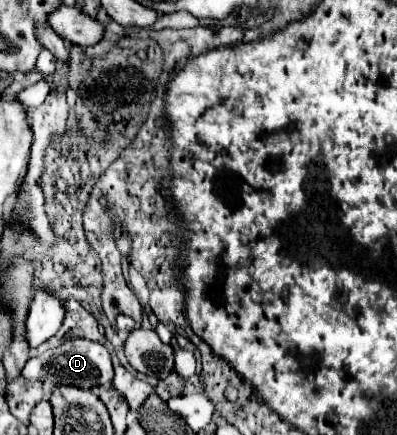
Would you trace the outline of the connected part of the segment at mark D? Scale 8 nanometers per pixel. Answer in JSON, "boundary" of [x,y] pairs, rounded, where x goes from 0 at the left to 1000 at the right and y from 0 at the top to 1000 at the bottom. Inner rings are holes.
{"boundary":[[[189,779],[169,784],[139,802],[118,802],[98,821],[83,821],[63,834],[58,867],[68,871],[93,871],[118,885],[189,885],[209,894],[229,894],[244,885],[270,885],[285,871],[285,839],[280,839],[280,816],[275,807],[239,784],[224,779]]]}

